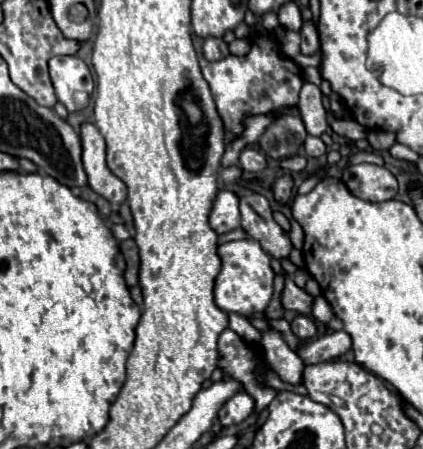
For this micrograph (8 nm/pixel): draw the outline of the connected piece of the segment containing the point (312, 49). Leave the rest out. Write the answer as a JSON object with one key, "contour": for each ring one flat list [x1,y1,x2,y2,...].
{"contour":[[312,21,304,23,302,29,300,29,300,35,302,35,302,43,300,43,300,49,302,49,302,55,314,55,318,51,318,33,316,33,316,27]]}

